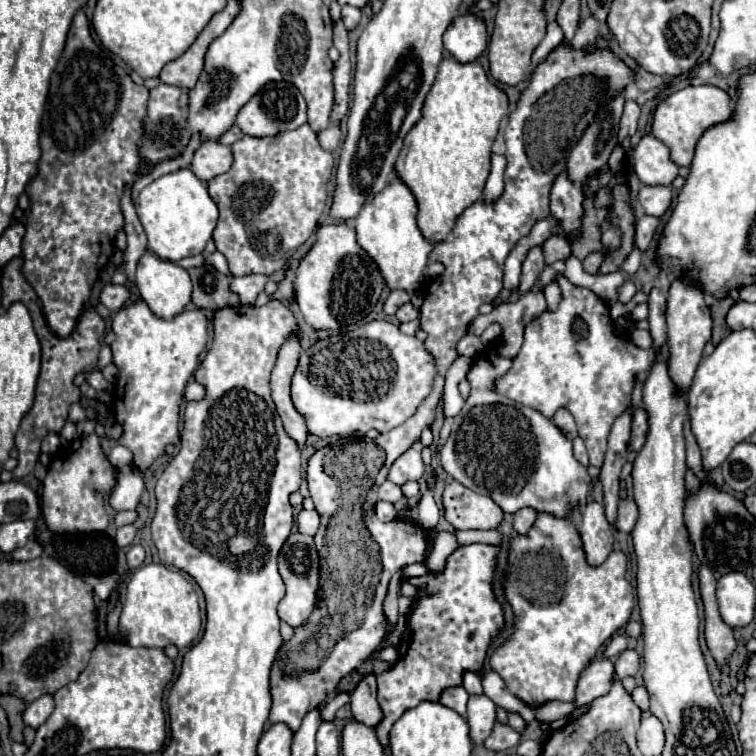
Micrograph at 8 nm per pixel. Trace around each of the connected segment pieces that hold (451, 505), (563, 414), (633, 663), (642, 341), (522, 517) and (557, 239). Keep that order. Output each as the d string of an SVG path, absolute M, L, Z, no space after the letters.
M452 480L444 488L442 502L446 510L446 520L456 530L498 528L504 518L504 510L490 496L472 492L456 480Z
M558 410L558 414L554 414L554 424L562 430L562 434L568 438L568 440L574 440L578 434L576 434L576 424L574 424L574 418L568 410Z
M624 650L618 660L616 660L616 676L618 678L626 678L626 676L634 676L640 668L640 656L636 650Z
M634 329L630 338L640 348L650 348L652 346L652 338L648 330Z
M526 508L526 510L518 510L518 514L514 514L514 530L518 534L528 534L528 530L534 526L536 522L536 512Z
M554 234L544 242L544 258L546 258L546 266L554 264L556 260L564 260L570 256L570 244L566 242L566 238Z

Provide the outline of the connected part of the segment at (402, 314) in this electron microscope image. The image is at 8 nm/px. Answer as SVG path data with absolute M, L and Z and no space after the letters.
M408 302L408 304L404 304L404 306L396 312L396 316L398 316L398 320L400 320L400 322L416 320L416 318L418 318L418 308L416 308L412 302Z

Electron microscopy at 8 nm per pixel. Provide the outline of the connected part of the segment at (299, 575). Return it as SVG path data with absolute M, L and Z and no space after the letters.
M300 532L290 534L290 538L284 542L284 546L280 550L278 568L280 568L280 576L286 584L286 596L278 604L278 616L280 616L282 622L290 624L292 628L298 628L312 614L312 610L316 606L318 584L320 584L320 562L318 562L318 552L316 552L316 546L314 546L314 538L306 536L306 534L300 534Z

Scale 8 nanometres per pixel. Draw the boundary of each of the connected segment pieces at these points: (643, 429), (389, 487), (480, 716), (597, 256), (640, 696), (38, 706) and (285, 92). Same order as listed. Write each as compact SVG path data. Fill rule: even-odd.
M638 406L634 410L634 418L632 418L632 438L630 438L630 450L638 452L648 436L648 412L644 410L644 406Z
M386 480L380 488L378 488L378 498L380 500L386 500L386 502L392 502L392 504L398 504L400 500L404 500L404 494L400 490L400 486L392 484L390 480Z
M470 696L468 700L468 726L470 738L482 744L496 724L496 706L486 696Z
M592 252L592 254L588 254L588 256L582 260L584 270L586 270L588 274L596 274L596 272L598 272L598 268L600 268L602 258L604 258L604 254L602 254L602 252Z
M636 686L636 690L632 692L632 698L640 710L648 710L648 706L650 706L648 704L648 692L644 686Z
M44 694L26 706L26 710L22 712L22 720L24 720L24 724L38 728L42 722L46 722L46 718L52 714L52 710L54 710L54 700L50 694Z
M268 82L264 88L260 88L248 104L242 106L238 112L236 124L242 128L244 134L250 136L274 136L282 130L294 130L306 122L306 102L300 90L294 84L288 82Z

